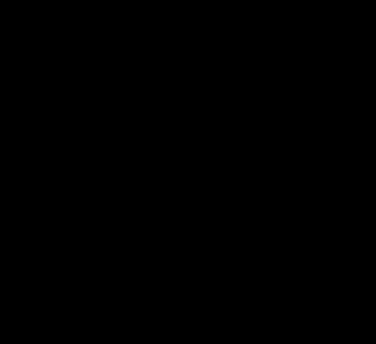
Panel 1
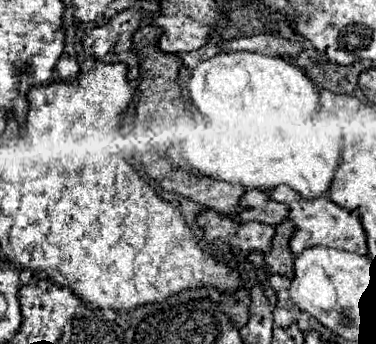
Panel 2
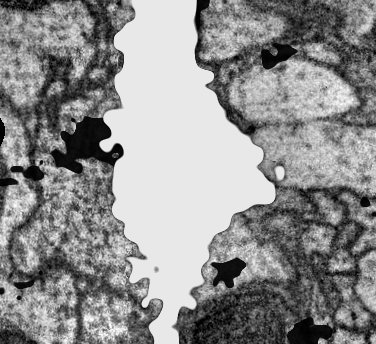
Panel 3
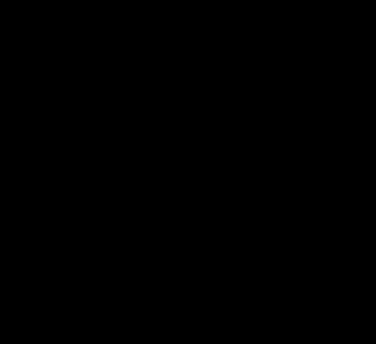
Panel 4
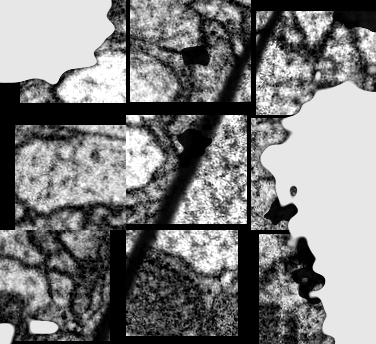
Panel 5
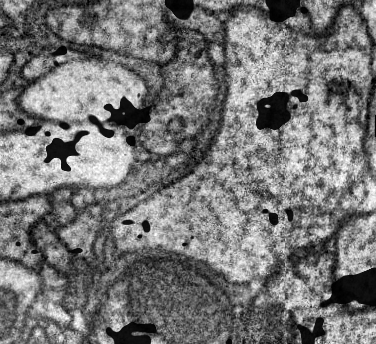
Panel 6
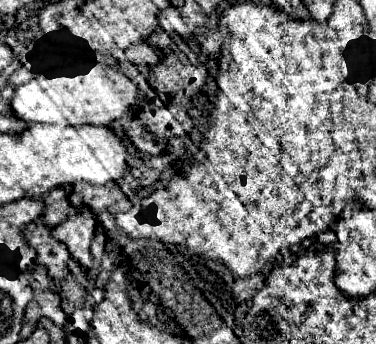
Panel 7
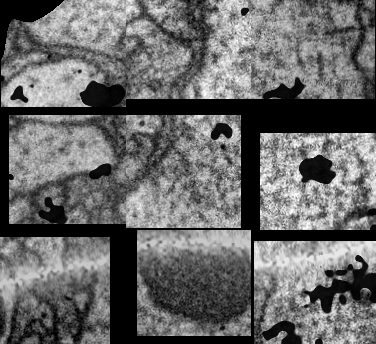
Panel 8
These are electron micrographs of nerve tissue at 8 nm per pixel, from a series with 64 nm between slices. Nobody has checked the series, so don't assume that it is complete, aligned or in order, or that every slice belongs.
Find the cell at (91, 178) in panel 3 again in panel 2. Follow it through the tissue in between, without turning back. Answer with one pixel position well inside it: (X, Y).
(56, 198)

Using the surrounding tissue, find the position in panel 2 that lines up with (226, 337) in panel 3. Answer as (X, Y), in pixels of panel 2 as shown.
(164, 329)

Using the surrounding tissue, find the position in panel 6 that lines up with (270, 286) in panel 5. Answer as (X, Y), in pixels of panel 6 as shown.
(275, 288)

